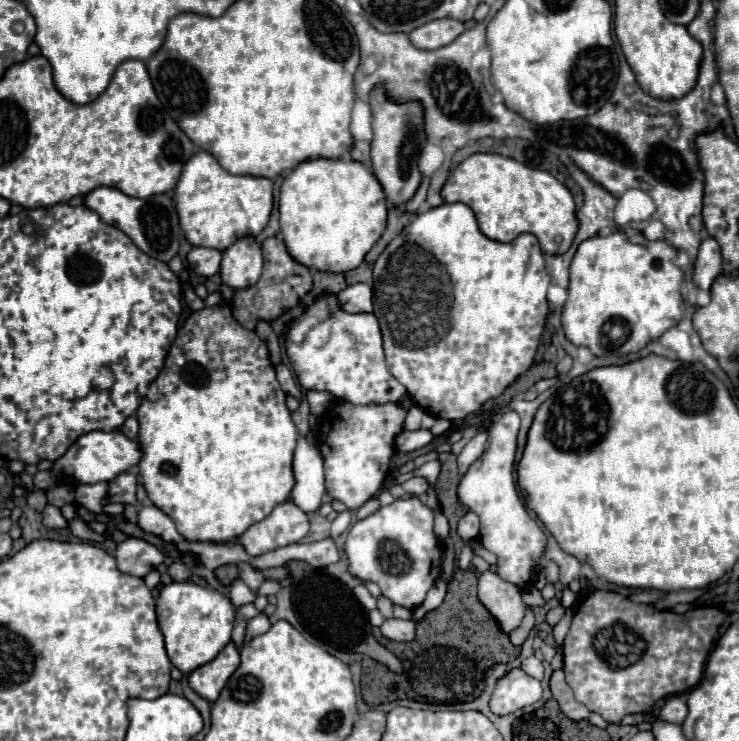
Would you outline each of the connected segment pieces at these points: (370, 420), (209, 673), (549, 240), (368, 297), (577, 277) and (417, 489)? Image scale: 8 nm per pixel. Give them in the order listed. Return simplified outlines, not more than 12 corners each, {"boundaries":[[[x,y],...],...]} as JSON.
{"boundaries":[[[400,404],[320,416],[326,492],[358,510],[390,472]],[[230,642],[212,662],[196,668],[188,684],[214,702],[240,664]],[[472,154],[446,180],[498,242],[530,232],[564,254],[578,232],[550,172]],[[354,284],[336,294],[344,312],[372,312],[372,290]],[[644,234],[584,240],[570,266],[566,338],[626,354],[682,320],[676,248]],[[412,478],[402,484],[408,494],[420,496],[428,490],[424,478]]]}

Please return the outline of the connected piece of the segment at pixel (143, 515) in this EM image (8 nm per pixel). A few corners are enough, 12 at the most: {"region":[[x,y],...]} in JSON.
{"region":[[156,506],[138,512],[138,526],[166,542],[182,542],[174,522]]}

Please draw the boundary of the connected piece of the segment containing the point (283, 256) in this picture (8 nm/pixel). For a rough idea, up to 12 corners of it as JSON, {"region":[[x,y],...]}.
{"region":[[282,236],[262,242],[258,284],[236,290],[232,314],[254,330],[312,288]]}

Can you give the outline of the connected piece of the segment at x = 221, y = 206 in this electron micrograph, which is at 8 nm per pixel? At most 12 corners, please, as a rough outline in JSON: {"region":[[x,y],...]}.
{"region":[[196,152],[176,184],[192,246],[258,236],[272,180],[234,176]]}

